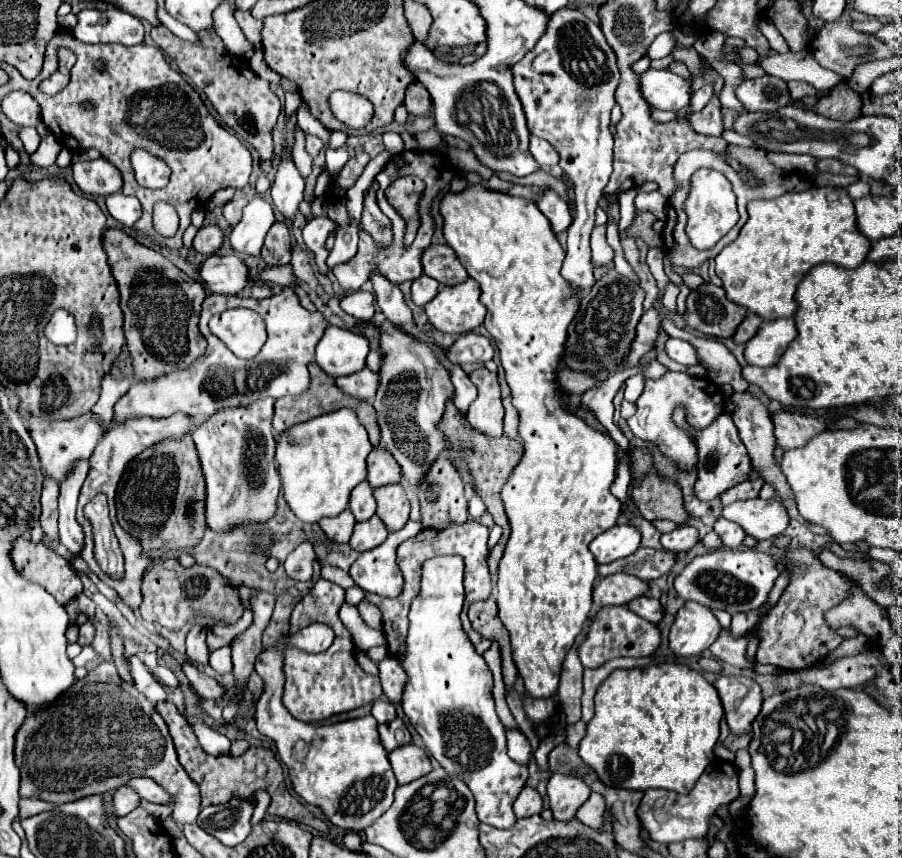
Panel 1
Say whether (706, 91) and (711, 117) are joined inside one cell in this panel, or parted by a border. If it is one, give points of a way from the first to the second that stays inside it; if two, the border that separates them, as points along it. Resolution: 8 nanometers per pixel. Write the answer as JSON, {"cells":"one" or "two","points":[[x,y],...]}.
{"cells":"two","points":[[690,114],[698,113],[699,111],[701,111],[701,109],[703,109],[703,107],[705,107],[707,103],[709,103],[711,97],[713,96]]}

